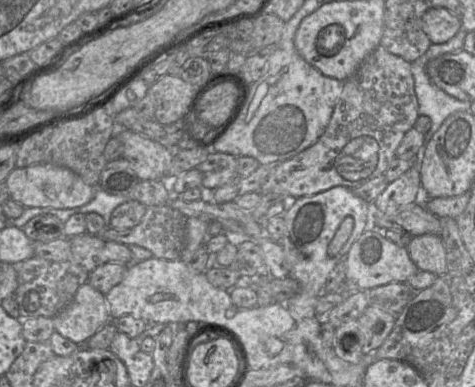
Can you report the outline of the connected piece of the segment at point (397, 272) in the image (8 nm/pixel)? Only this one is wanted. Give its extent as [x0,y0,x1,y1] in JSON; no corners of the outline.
[343,227,419,291]

